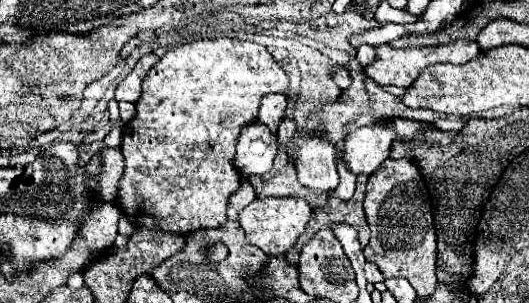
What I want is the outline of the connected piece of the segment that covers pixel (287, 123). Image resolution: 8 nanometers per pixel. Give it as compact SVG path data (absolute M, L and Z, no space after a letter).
M285 118L285 120L281 122L281 126L279 126L277 142L279 142L281 146L285 146L285 144L289 144L295 136L297 136L297 124L295 124L291 118Z

